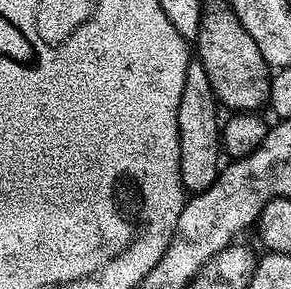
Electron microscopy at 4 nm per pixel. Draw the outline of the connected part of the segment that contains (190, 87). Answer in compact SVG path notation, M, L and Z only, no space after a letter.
M190 58L187 65L187 77L183 77L183 93L179 96L179 173L181 184L186 192L196 193L206 191L217 179L219 157L223 149L221 130L219 128L219 104L217 95L213 91L211 81L207 77L207 69L203 69L201 60Z

